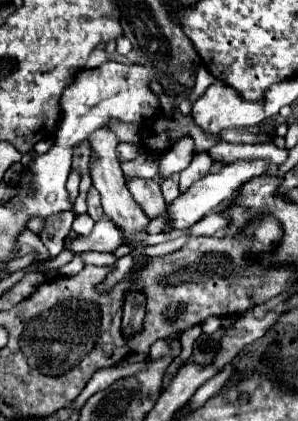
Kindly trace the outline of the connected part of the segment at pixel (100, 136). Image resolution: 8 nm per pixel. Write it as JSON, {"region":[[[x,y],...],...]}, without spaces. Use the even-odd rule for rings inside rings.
{"region":[[[102,127],[98,131],[94,131],[90,137],[88,137],[88,143],[90,143],[90,149],[92,149],[92,155],[96,157],[96,161],[90,161],[88,167],[90,167],[90,179],[92,179],[92,185],[98,189],[100,197],[102,197],[102,209],[104,213],[126,233],[126,235],[132,235],[130,243],[140,243],[146,235],[144,235],[144,223],[148,223],[148,217],[144,215],[142,207],[132,199],[128,187],[126,187],[126,181],[124,181],[124,175],[122,175],[122,169],[120,169],[120,163],[118,163],[118,155],[116,155],[116,145],[118,145],[118,137],[108,129],[108,127]]]}

